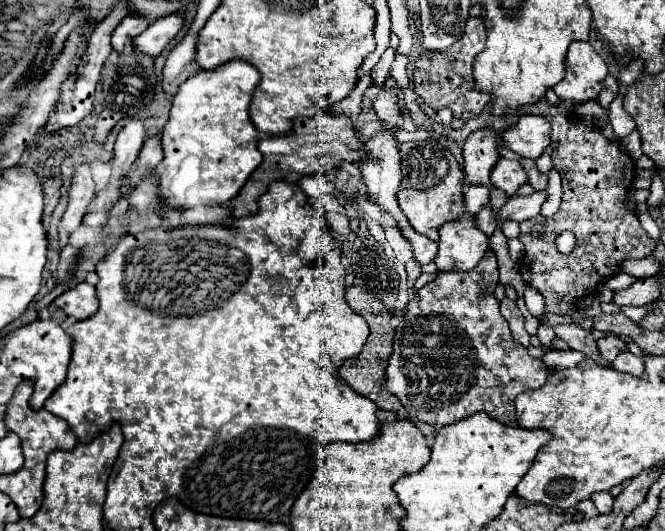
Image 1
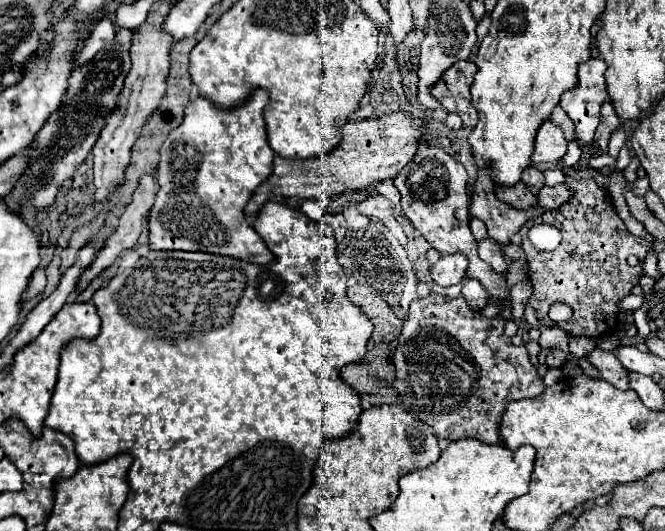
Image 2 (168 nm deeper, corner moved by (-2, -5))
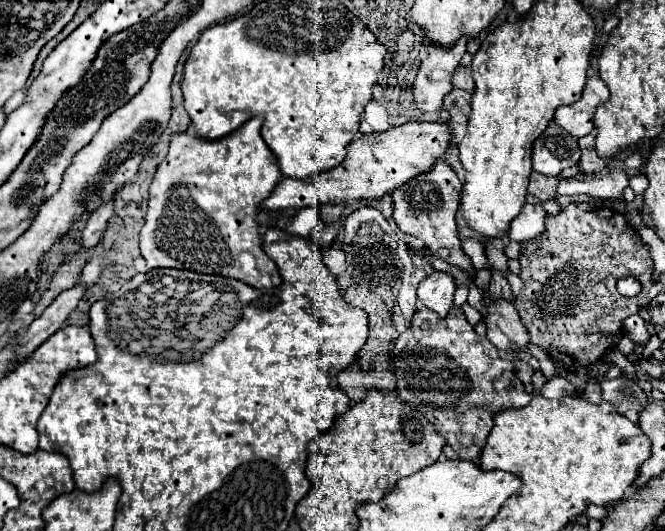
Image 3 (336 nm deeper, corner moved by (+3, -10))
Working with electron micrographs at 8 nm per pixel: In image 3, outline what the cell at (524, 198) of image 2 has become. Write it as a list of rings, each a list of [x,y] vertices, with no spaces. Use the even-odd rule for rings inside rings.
[[[526,203],[522,207],[522,213],[510,223],[508,237],[510,241],[526,241],[534,239],[544,231],[544,207],[542,205],[530,205]]]

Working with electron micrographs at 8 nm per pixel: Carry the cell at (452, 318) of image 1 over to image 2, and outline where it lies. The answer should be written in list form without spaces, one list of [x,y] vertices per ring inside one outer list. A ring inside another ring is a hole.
[[[429,294],[411,304],[407,322],[403,324],[397,350],[393,354],[397,380],[395,390],[401,396],[405,408],[409,408],[419,420],[427,422],[439,438],[449,442],[473,438],[485,444],[499,444],[499,420],[509,402],[521,398],[533,398],[543,394],[545,384],[531,366],[527,348],[515,346],[503,332],[503,318],[485,318],[481,312],[473,312],[465,298],[447,300]]]

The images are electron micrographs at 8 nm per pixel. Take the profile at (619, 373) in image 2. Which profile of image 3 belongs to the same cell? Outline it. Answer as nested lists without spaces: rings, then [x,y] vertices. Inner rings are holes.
[[[626,377],[618,379],[604,379],[602,381],[602,397],[616,405],[618,413],[626,415],[634,423],[638,423],[638,411],[646,405],[648,395]]]

